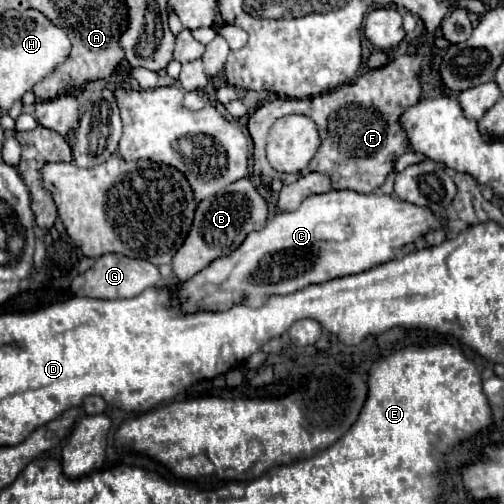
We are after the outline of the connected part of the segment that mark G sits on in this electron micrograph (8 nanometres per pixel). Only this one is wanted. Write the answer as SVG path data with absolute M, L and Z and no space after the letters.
M104 254L94 262L94 266L88 272L72 278L70 290L76 296L114 300L114 298L134 298L136 294L142 294L148 286L156 286L160 282L162 282L162 276L154 264L144 260L134 260L122 254Z

